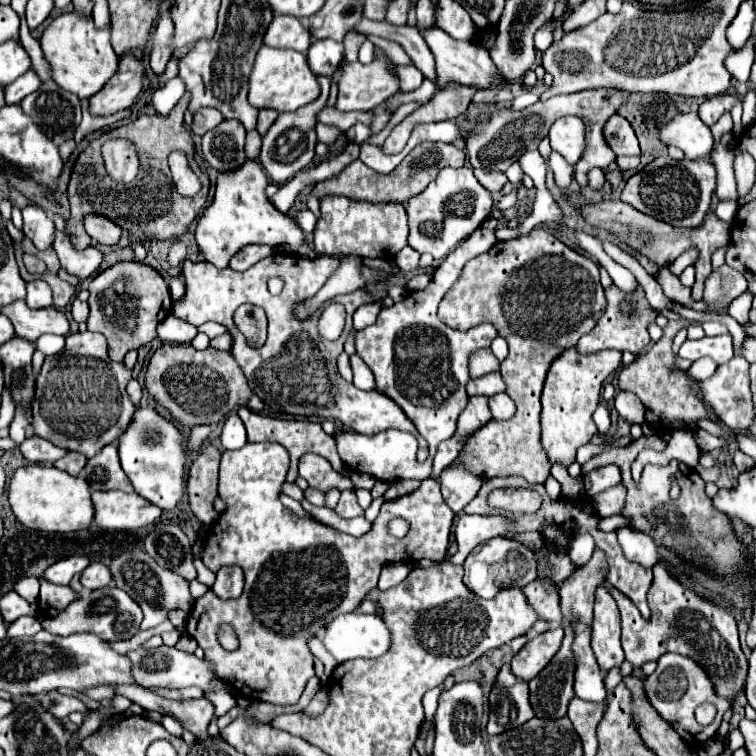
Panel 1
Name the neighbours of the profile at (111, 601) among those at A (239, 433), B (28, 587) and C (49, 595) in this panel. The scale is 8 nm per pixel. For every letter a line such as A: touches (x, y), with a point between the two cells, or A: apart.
A: apart
B: apart
C: touches (61, 610)

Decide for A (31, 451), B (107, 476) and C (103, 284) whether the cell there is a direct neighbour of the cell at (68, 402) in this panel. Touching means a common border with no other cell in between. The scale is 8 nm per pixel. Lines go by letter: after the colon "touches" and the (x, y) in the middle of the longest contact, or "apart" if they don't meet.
A: touches (49, 441)
B: touches (102, 448)
C: touches (106, 344)

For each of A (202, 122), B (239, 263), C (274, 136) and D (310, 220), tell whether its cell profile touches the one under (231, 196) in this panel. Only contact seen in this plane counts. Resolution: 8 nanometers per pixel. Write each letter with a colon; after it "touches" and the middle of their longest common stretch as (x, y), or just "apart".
A: apart
B: touches (250, 244)
C: touches (263, 169)
D: touches (296, 223)

